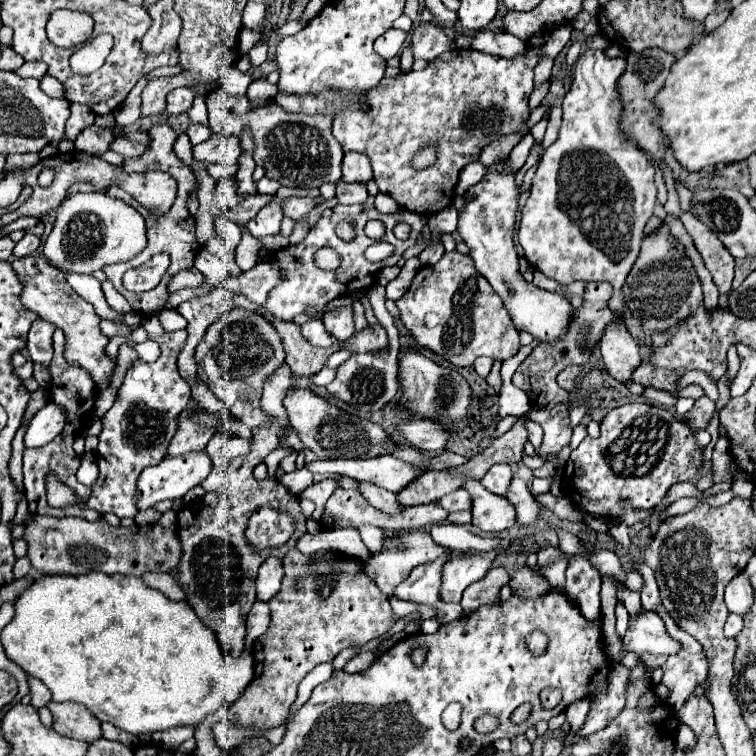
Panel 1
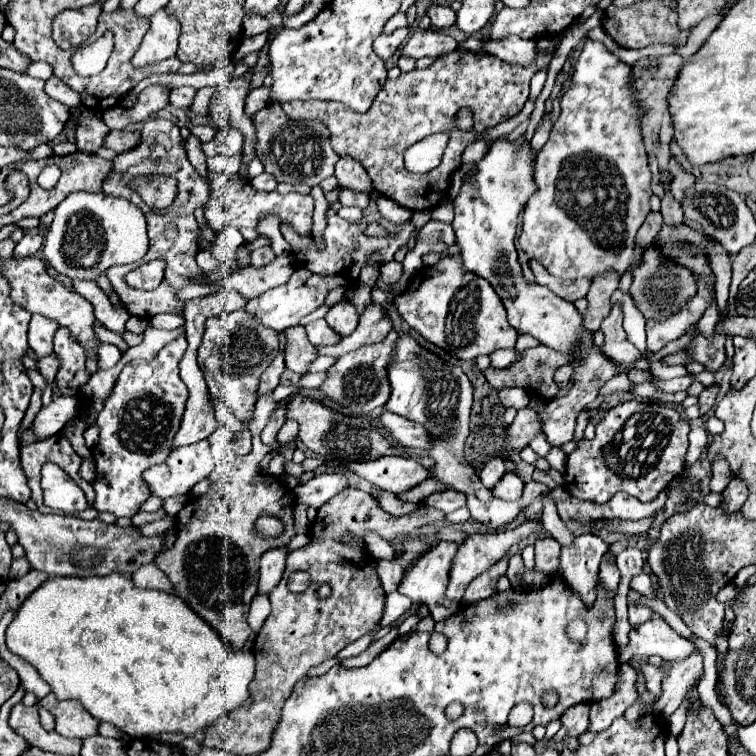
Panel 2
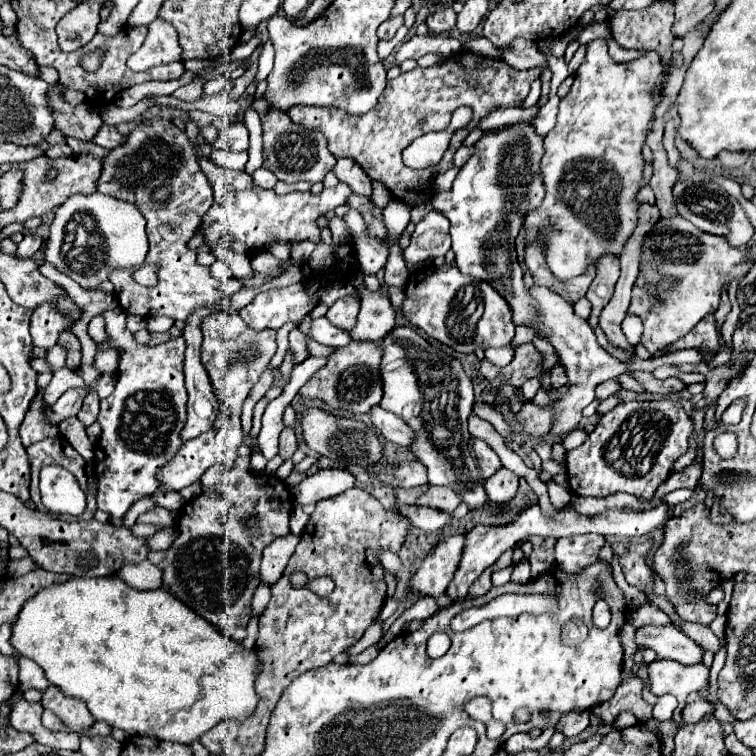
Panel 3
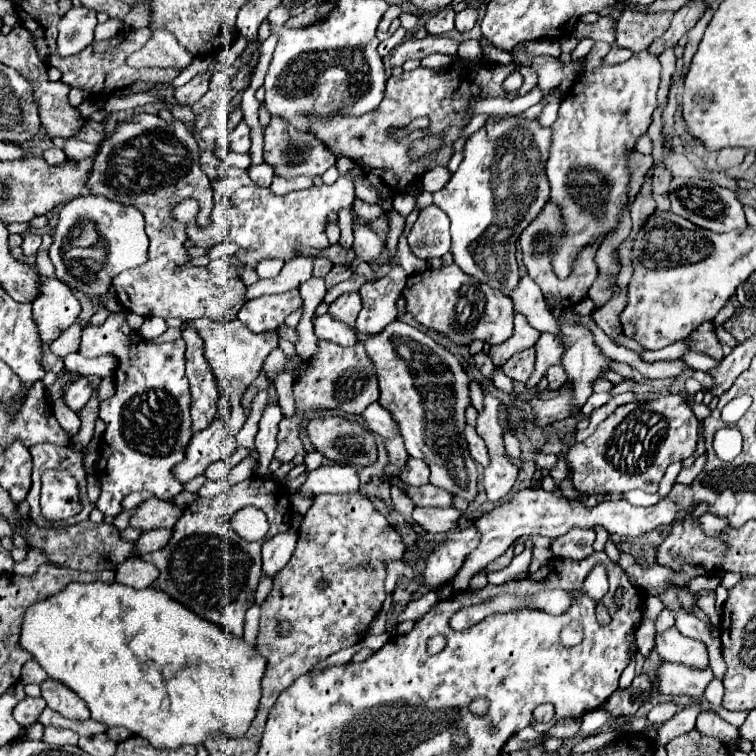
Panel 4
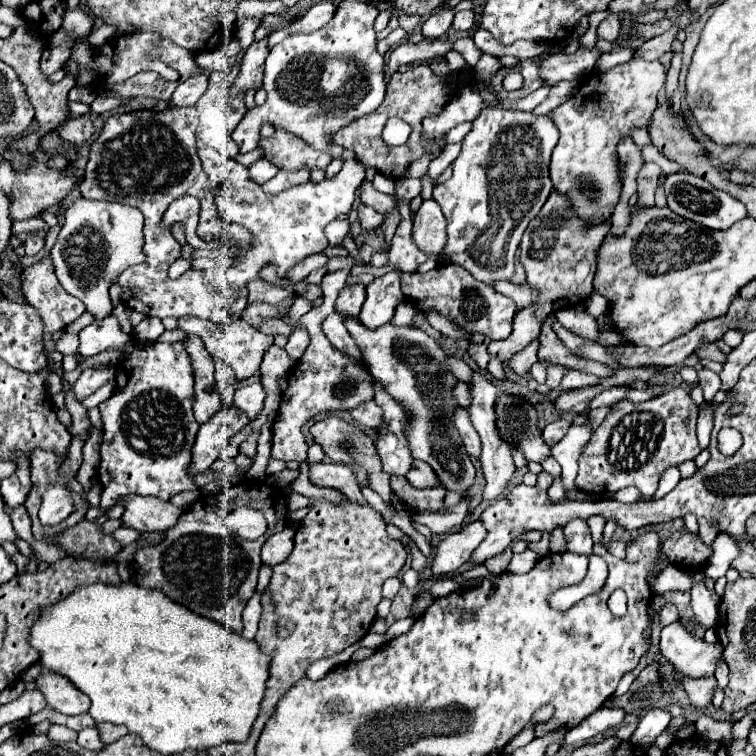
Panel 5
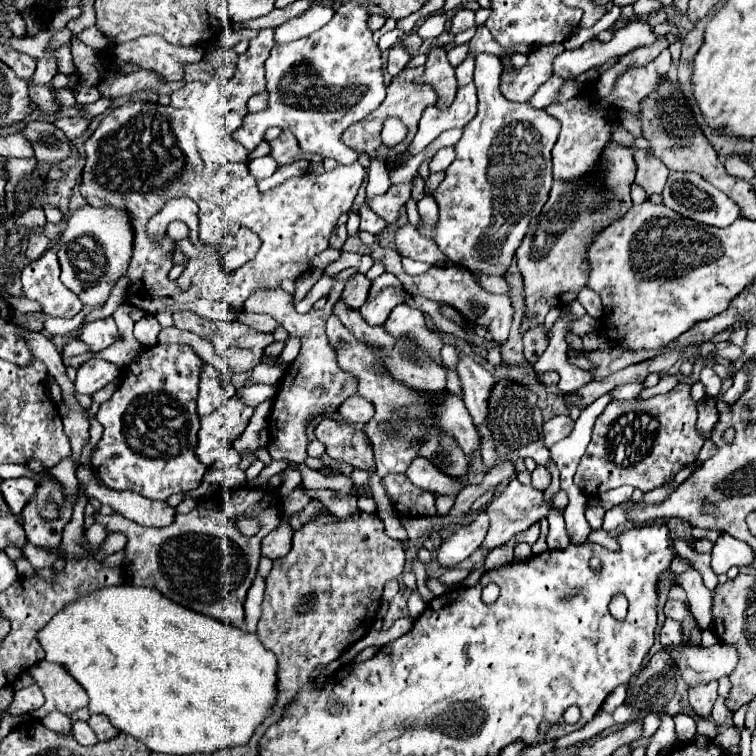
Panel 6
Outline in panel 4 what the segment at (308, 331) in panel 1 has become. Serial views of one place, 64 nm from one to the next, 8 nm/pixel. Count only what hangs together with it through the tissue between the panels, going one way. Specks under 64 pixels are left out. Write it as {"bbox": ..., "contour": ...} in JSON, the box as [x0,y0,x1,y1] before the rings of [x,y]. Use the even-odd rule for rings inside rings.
{"bbox":[314,314,354,346],"contour":[[[330,314],[318,316],[314,320],[314,332],[318,338],[334,342],[338,346],[354,346],[354,336],[352,336],[352,328],[340,320],[334,320]]]}

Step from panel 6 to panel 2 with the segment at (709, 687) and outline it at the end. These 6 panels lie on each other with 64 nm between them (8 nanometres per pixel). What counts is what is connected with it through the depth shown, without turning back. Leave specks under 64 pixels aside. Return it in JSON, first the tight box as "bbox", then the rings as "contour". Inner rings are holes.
{"bbox":[640,664,692,738],"contour":[[[642,664],[640,666],[642,674],[646,676],[646,688],[650,690],[650,694],[660,696],[662,694],[662,680],[666,676],[666,664],[654,666],[654,664]],[[688,690],[686,698],[684,698],[684,704],[678,708],[669,718],[669,735],[677,738],[680,732],[683,730],[686,722],[686,708],[688,702],[690,702],[690,696],[692,696],[692,690]]]}

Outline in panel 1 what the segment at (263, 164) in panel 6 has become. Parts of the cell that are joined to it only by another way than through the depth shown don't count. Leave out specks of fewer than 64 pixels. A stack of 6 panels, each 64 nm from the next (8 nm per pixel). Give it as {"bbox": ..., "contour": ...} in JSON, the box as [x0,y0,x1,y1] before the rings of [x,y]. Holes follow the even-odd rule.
{"bbox":[256,176,280,194],"contour":[[[268,176],[260,178],[260,180],[256,182],[256,186],[258,186],[258,192],[260,192],[260,194],[276,194],[276,190],[280,188],[280,184],[278,184],[276,180],[270,180]]]}

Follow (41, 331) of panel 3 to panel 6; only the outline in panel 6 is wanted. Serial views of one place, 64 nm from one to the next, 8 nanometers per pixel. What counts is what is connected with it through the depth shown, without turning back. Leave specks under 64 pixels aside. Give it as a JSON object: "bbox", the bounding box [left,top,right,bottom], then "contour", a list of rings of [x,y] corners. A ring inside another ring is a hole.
{"bbox":[22,238,82,318],"contour":[[[58,238],[56,244],[40,260],[24,266],[22,290],[26,298],[40,302],[46,314],[72,318],[82,310],[82,302],[60,280],[60,262],[56,254],[60,250],[60,244],[62,242]]]}

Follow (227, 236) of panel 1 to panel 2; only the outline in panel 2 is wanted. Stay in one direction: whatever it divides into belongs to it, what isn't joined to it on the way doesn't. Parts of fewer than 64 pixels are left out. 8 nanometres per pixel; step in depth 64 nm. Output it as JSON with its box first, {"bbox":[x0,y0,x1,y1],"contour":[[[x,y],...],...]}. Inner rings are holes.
{"bbox":[210,226,244,270],"contour":[[[224,226],[222,234],[216,238],[216,246],[210,250],[218,260],[226,262],[226,266],[230,266],[232,270],[242,270],[244,266],[238,260],[238,246],[244,242],[242,234],[232,228],[232,226]]]}

